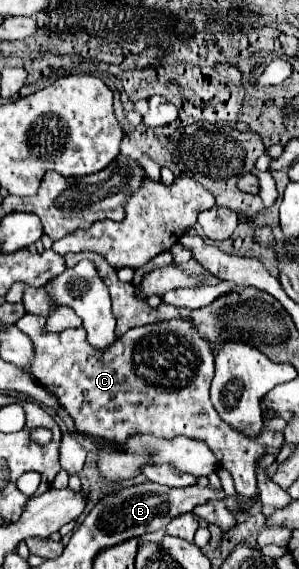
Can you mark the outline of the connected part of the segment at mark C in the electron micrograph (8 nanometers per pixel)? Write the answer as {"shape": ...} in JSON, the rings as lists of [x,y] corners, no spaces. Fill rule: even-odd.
{"shape":[[[29,313],[17,321],[17,327],[23,329],[35,343],[37,357],[29,367],[29,373],[59,397],[59,403],[75,419],[79,431],[117,443],[127,443],[127,439],[137,433],[147,433],[163,439],[175,439],[183,435],[195,441],[205,441],[209,449],[215,453],[219,465],[233,475],[239,495],[251,497],[257,493],[255,461],[259,455],[267,451],[267,447],[281,447],[283,433],[263,429],[263,433],[257,439],[247,439],[245,435],[241,437],[241,433],[229,427],[223,419],[219,419],[219,413],[209,401],[209,381],[213,379],[213,349],[211,345],[207,345],[205,339],[201,339],[193,331],[189,321],[171,319],[153,325],[133,327],[103,351],[87,343],[87,333],[83,331],[83,327],[65,329],[59,333],[45,331],[45,317]],[[165,379],[187,379],[187,383],[183,387],[165,387]]]}

